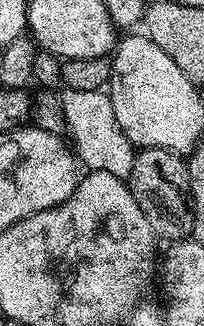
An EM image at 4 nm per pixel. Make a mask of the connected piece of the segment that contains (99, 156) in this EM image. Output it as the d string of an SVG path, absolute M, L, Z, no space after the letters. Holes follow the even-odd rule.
M105 89L92 92L66 90L61 95L60 105L65 122L64 130L65 133L70 133L69 141L72 143L72 150L77 161L79 158L86 165L87 171L103 170L109 174L115 174L117 178L129 179L134 167L136 150L122 134L109 93ZM72 141L74 141L74 146Z

